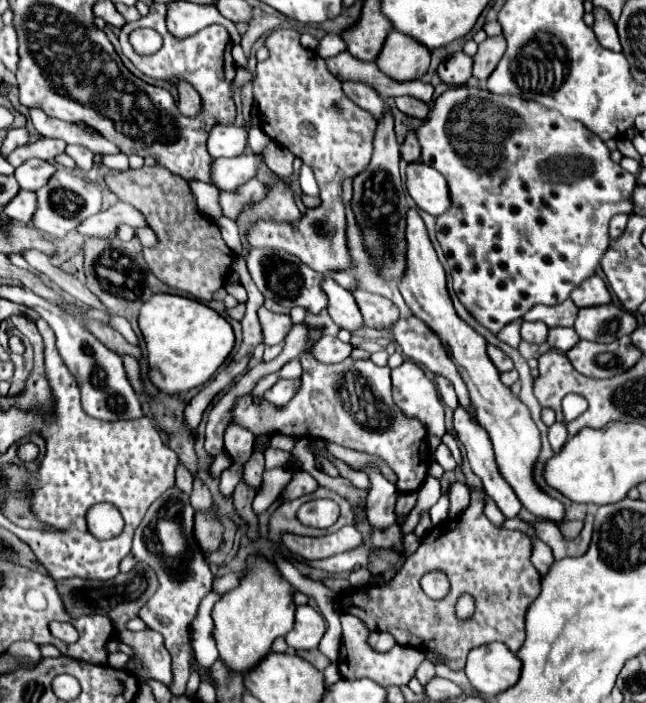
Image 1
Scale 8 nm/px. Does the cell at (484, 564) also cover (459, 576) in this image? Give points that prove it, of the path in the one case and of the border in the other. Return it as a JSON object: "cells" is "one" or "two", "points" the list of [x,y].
{"cells":"one","points":[[481,569]]}

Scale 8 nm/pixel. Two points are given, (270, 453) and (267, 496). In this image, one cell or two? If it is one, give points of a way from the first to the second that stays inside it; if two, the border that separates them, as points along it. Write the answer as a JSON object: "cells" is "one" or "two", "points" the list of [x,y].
{"cells":"two","points":[[266,470],[275,469],[276,467],[285,465],[290,460],[291,455]]}

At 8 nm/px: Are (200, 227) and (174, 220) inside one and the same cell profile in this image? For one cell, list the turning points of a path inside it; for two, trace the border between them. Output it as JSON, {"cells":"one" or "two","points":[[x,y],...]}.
{"cells":"one","points":[[187,224]]}

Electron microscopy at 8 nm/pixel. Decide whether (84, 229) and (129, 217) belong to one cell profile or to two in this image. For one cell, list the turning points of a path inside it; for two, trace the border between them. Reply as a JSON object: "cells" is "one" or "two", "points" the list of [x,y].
{"cells":"one","points":[[106,225]]}

